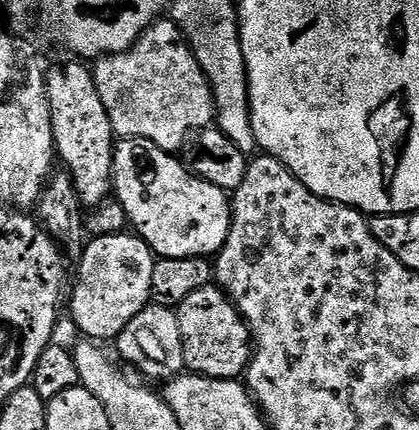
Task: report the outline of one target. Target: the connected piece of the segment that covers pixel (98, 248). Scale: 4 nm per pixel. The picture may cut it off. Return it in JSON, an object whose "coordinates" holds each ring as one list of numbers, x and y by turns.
{"coordinates":[[131,231,122,233,105,233,95,235,88,240,83,255,78,262,81,269,79,283,71,303,71,311,75,315,75,325,83,332,82,336,104,343,110,337,127,333,129,323,143,308,152,304,151,288,155,271,156,254,151,252,144,238]]}

